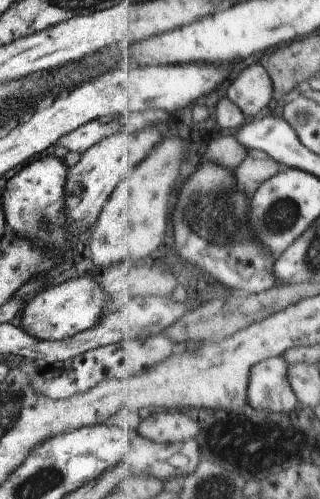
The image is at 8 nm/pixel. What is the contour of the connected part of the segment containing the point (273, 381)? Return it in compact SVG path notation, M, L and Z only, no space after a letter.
M273 357L260 362L250 374L251 404L257 410L272 412L291 412L299 406L297 396L289 380L290 364L285 357Z

